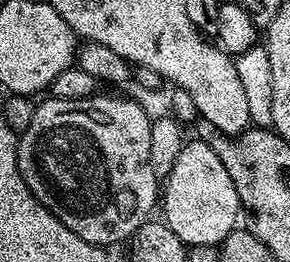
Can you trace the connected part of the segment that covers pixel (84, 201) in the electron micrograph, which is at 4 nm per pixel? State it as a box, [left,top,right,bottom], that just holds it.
[16,95,158,246]

